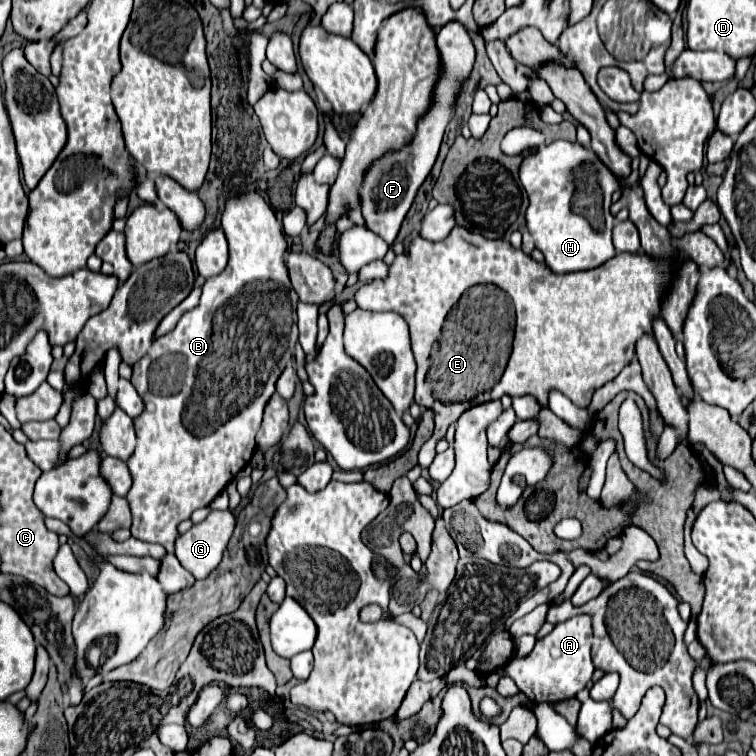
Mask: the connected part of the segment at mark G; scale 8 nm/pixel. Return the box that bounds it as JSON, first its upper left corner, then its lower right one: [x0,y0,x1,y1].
[174,510,234,580]

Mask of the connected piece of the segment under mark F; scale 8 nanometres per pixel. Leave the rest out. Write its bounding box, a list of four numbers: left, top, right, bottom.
[358,22,474,244]

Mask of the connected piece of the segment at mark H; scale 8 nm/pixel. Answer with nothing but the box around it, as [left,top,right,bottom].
[520,140,622,272]

